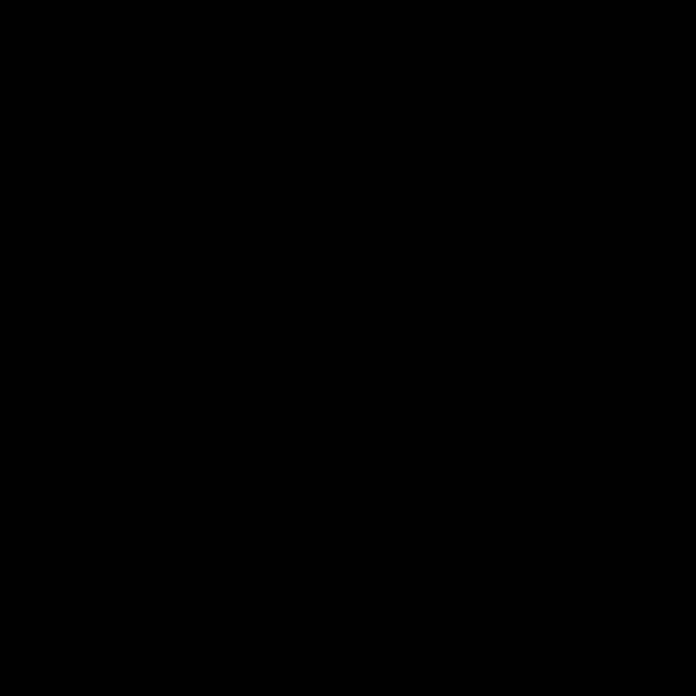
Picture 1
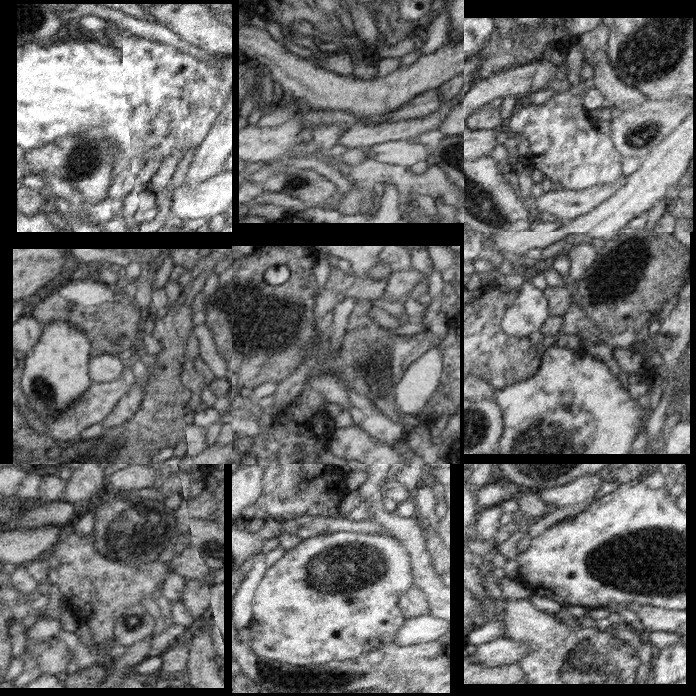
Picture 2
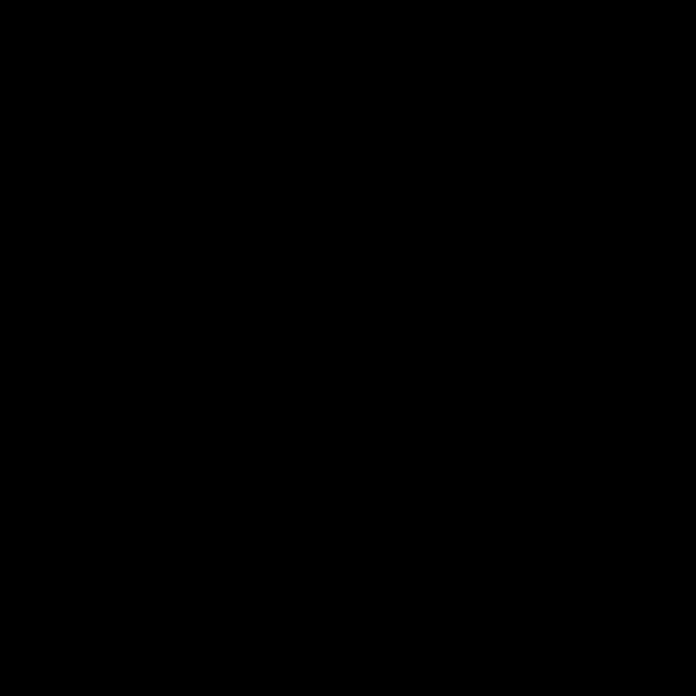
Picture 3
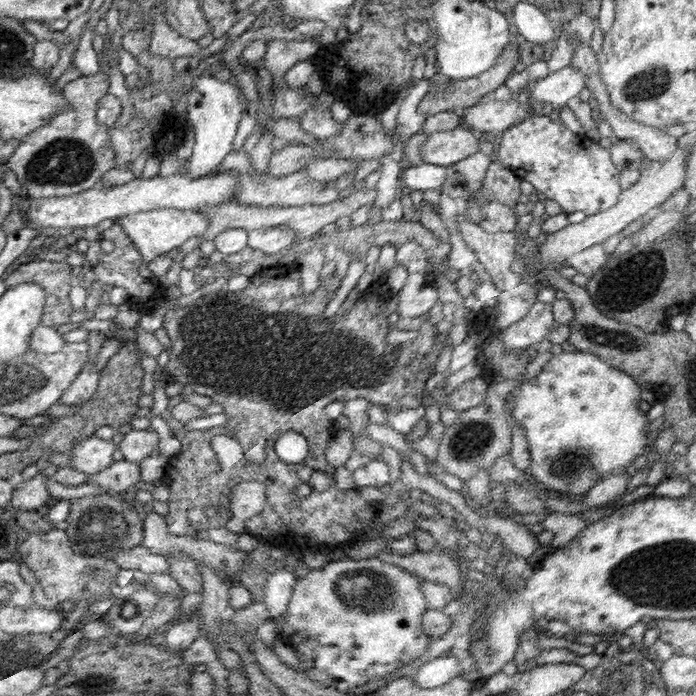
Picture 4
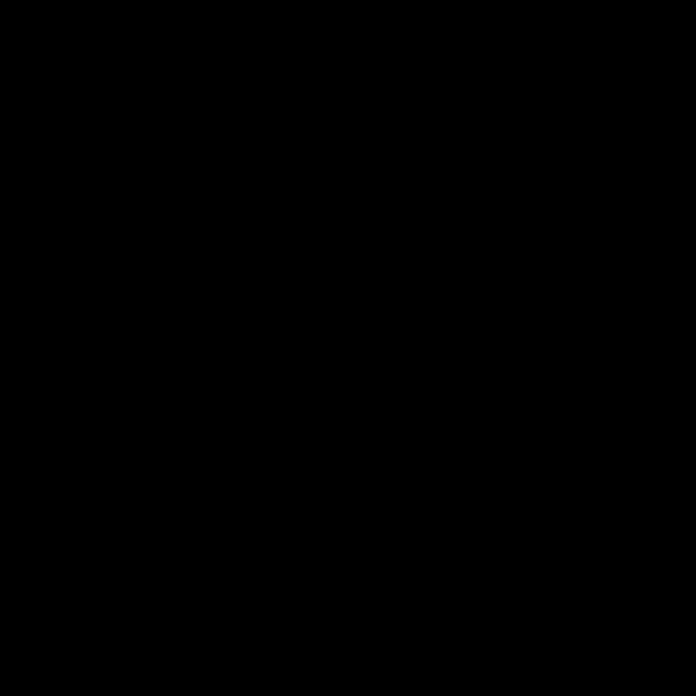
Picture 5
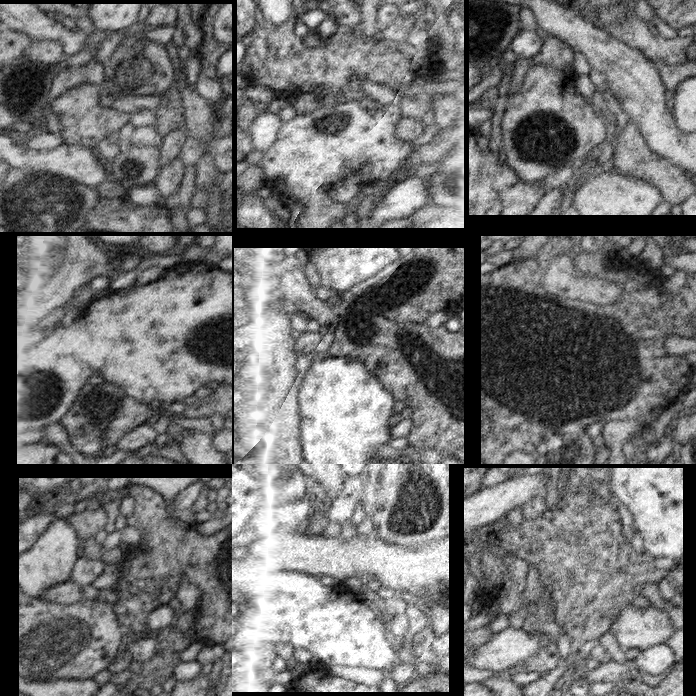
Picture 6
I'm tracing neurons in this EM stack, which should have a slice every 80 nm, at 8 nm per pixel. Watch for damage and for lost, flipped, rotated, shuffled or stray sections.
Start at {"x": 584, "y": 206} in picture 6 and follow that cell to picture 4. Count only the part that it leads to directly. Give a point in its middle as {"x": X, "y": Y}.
{"x": 155, "y": 233}

